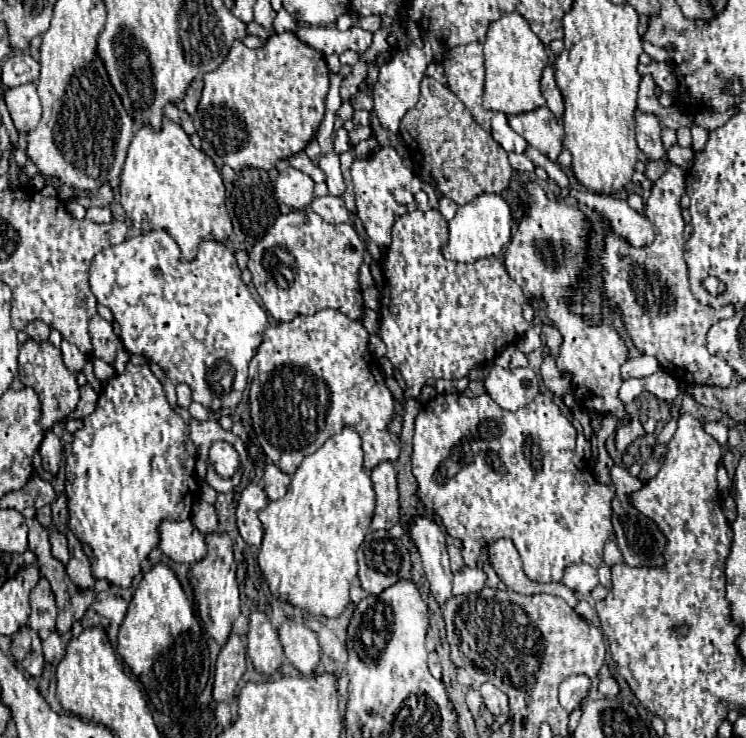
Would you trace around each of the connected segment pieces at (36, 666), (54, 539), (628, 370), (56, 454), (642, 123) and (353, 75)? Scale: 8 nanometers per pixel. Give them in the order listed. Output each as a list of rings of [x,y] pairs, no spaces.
[[[22,626],[22,630],[12,636],[12,656],[30,676],[42,676],[42,644],[38,634],[30,626]]]
[[[54,526],[50,530],[50,544],[52,544],[52,556],[58,558],[62,564],[66,564],[68,562],[68,540]]]
[[[642,354],[642,356],[638,356],[638,358],[628,360],[628,362],[622,366],[620,376],[622,376],[622,380],[626,380],[626,378],[646,378],[646,376],[658,372],[658,370],[660,370],[658,360],[656,360],[654,356]]]
[[[48,432],[40,444],[40,456],[42,456],[42,468],[48,470],[50,474],[56,474],[60,468],[60,458],[62,458],[62,444],[60,438],[54,432]]]
[[[636,110],[636,142],[638,148],[646,154],[648,162],[666,156],[660,140],[660,122],[654,114],[642,114],[640,110]]]
[[[356,62],[352,66],[352,72],[344,77],[340,86],[340,96],[343,101],[349,100],[356,92],[358,92],[360,84],[366,78],[366,64],[364,62]]]

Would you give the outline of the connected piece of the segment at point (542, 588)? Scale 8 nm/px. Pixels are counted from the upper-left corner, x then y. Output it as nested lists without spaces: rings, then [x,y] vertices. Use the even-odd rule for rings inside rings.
[[[498,540],[488,548],[490,554],[490,564],[494,566],[496,574],[500,576],[500,580],[514,592],[518,594],[538,594],[538,592],[546,592],[546,594],[554,594],[560,596],[568,602],[568,606],[576,606],[578,598],[576,594],[564,586],[562,582],[550,582],[550,584],[542,584],[542,582],[534,582],[530,578],[526,578],[524,570],[522,570],[522,560],[520,554],[516,550],[516,546],[510,540]]]

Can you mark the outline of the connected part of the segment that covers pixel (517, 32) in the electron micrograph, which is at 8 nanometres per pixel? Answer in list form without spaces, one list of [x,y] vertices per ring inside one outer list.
[[[518,12],[504,14],[496,22],[492,22],[484,40],[484,108],[498,110],[504,114],[520,114],[544,106],[540,78],[546,62],[548,52],[544,44]]]

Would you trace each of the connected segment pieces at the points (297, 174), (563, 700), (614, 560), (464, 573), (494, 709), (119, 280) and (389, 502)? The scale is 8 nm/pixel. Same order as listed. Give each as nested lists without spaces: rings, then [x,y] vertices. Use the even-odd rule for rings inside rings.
[[[286,168],[274,182],[276,198],[294,210],[302,210],[312,202],[314,198],[312,190],[314,190],[312,178],[296,168]]]
[[[570,676],[560,684],[560,704],[566,712],[572,712],[588,694],[590,678],[588,676]]]
[[[614,540],[606,542],[606,546],[604,546],[604,562],[606,562],[608,566],[622,562],[622,552],[618,550],[618,546],[616,546]]]
[[[464,566],[462,570],[454,572],[454,594],[472,594],[480,592],[486,584],[486,574],[480,568],[468,568]]]
[[[486,682],[486,684],[482,684],[482,686],[478,688],[478,692],[480,692],[482,700],[484,700],[484,706],[486,706],[494,716],[498,716],[498,714],[508,714],[508,698],[506,698],[506,694],[504,694],[502,690],[498,690],[494,684]]]
[[[152,230],[132,236],[118,246],[100,250],[92,260],[90,284],[98,304],[108,306],[114,312],[122,330],[120,340],[130,354],[142,354],[150,362],[156,362],[174,384],[186,382],[192,390],[192,400],[212,412],[230,410],[240,402],[248,382],[248,362],[262,344],[268,314],[242,282],[240,268],[230,248],[222,242],[202,240],[196,258],[182,262],[178,244],[166,234],[166,230]],[[188,340],[202,342],[204,350],[188,348]]]
[[[380,462],[372,468],[372,484],[376,492],[376,512],[370,524],[370,530],[390,530],[400,522],[400,502],[398,502],[398,484],[396,470],[392,462]]]

